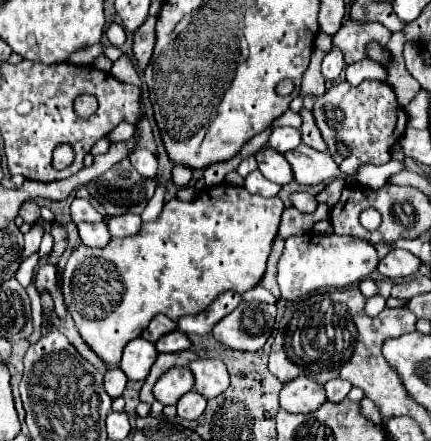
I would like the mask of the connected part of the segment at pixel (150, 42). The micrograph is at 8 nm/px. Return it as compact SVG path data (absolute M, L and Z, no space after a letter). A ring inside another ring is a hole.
M148 16L148 20L140 26L140 30L134 34L134 58L138 62L138 68L144 70L150 62L154 44L156 44L156 18Z

